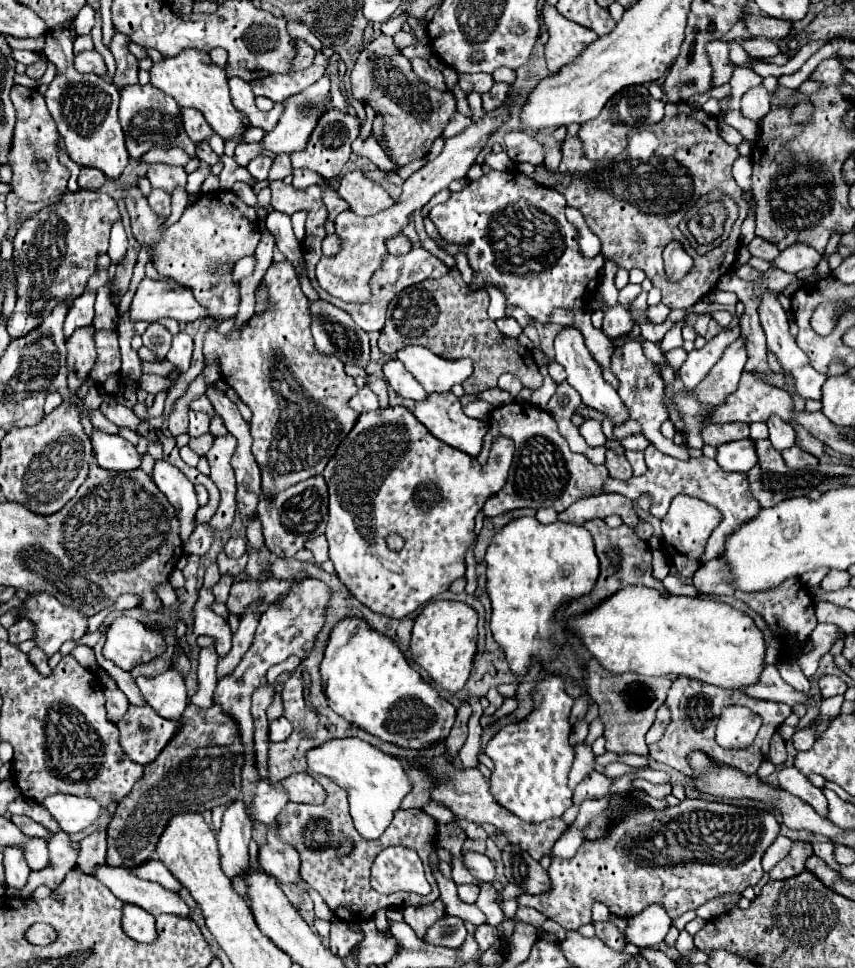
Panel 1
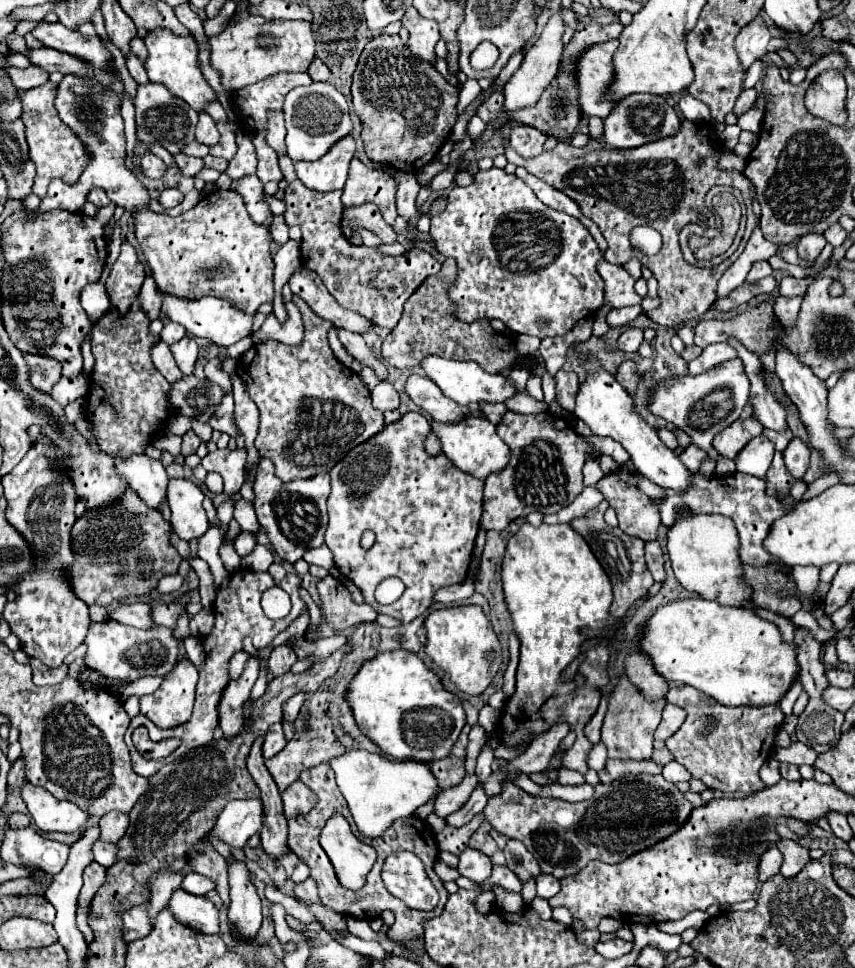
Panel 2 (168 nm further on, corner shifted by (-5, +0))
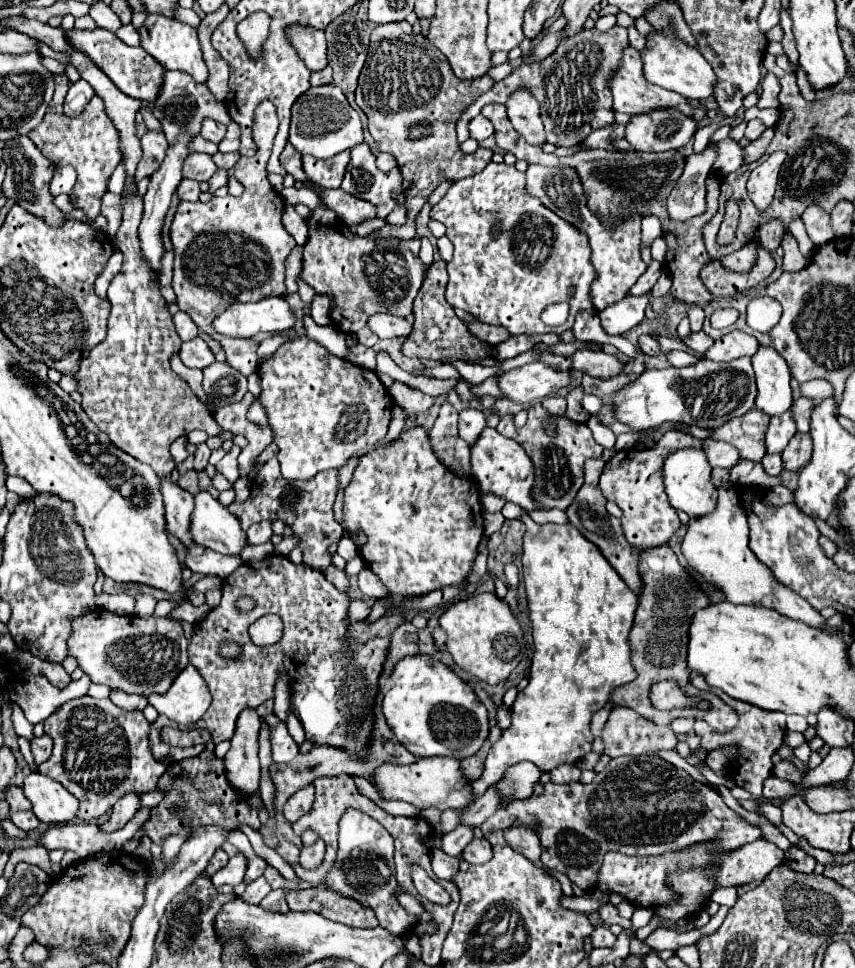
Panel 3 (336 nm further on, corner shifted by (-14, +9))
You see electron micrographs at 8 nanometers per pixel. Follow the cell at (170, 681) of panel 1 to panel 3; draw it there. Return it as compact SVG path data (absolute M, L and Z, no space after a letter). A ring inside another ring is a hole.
M188 665L184 669L184 673L180 673L180 677L176 677L176 681L172 683L172 689L166 693L166 697L160 697L160 695L148 697L148 703L160 715L166 715L180 725L196 723L210 707L210 701L212 701L210 691L206 687L204 679L200 677L200 673L196 673L196 669L192 669L192 665Z

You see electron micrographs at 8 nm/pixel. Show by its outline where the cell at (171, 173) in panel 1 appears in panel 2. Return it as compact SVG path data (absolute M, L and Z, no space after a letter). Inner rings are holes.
M149 152L141 160L141 172L145 176L149 176L149 178L163 178L165 172L167 172L167 164L159 156L155 156L155 154Z

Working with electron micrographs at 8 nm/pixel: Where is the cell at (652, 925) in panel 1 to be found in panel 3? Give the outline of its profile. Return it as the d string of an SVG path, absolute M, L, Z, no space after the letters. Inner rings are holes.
M596 927L590 935L590 941L592 941L592 947L610 947L616 937L612 935L610 929L604 929L604 927Z

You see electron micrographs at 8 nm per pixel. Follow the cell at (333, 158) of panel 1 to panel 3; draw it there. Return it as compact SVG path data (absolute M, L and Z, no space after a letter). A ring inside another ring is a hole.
M348 151L338 153L332 159L314 159L310 155L302 157L302 169L304 169L306 177L324 189L340 187L346 165L348 165Z

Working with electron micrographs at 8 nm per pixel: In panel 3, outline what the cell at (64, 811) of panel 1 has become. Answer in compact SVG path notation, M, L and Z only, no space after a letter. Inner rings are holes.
M32 773L24 779L22 791L42 823L68 823L76 819L78 801L52 777Z

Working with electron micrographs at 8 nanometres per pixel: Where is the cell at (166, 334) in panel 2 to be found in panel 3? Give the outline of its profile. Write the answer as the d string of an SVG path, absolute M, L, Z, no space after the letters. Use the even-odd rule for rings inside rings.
M178 311L174 315L174 325L176 325L176 331L178 331L178 335L180 335L182 341L190 341L190 339L194 339L194 337L200 335L196 323L186 313L182 313L182 311Z

